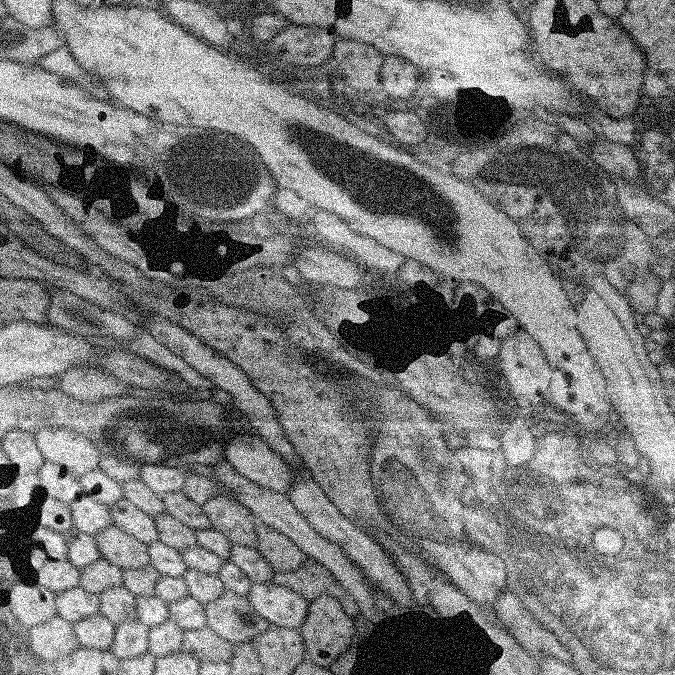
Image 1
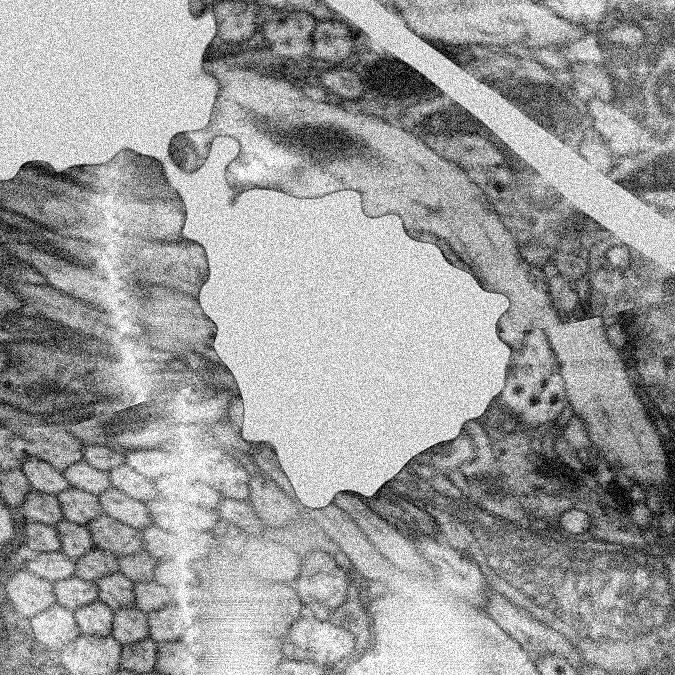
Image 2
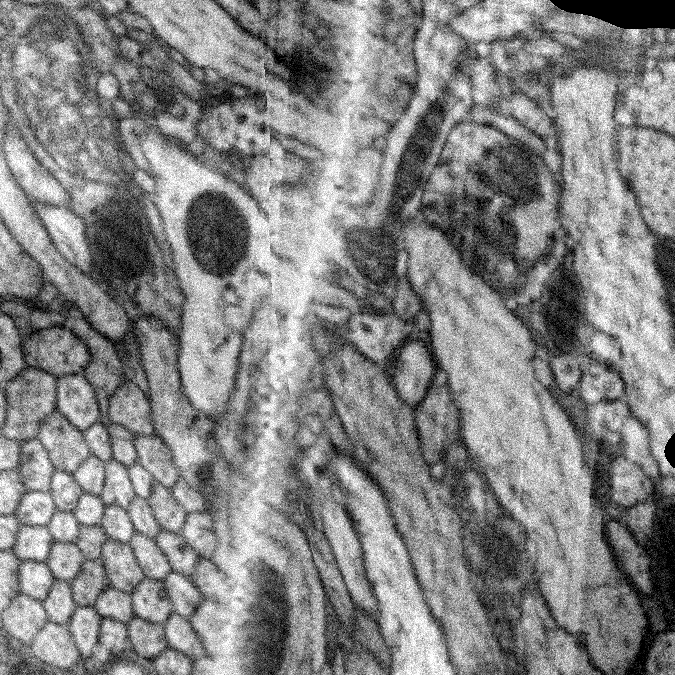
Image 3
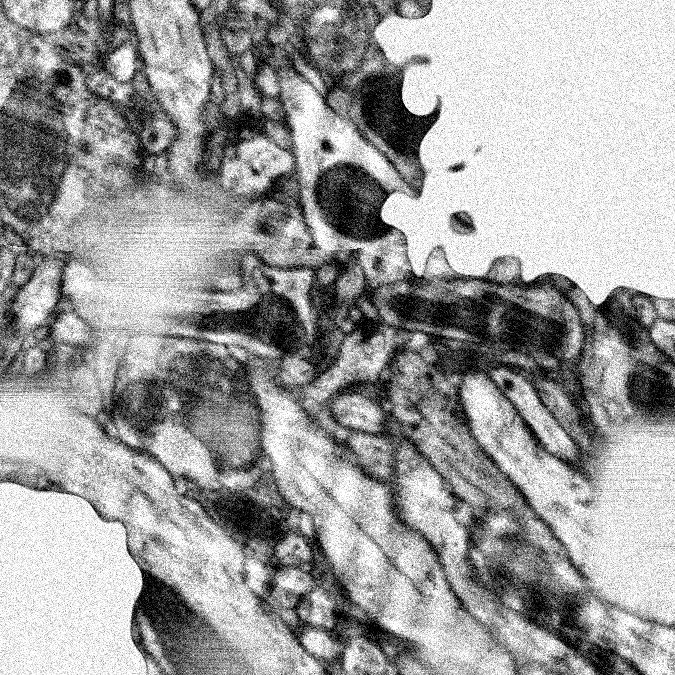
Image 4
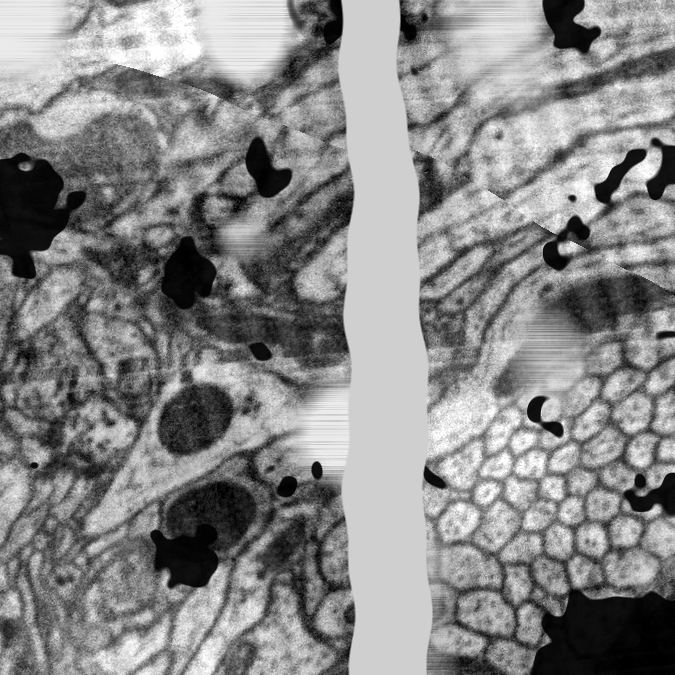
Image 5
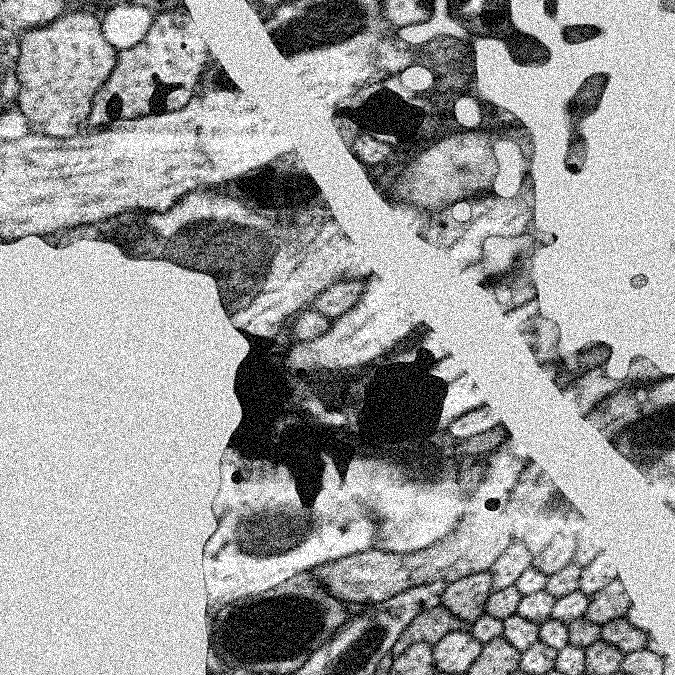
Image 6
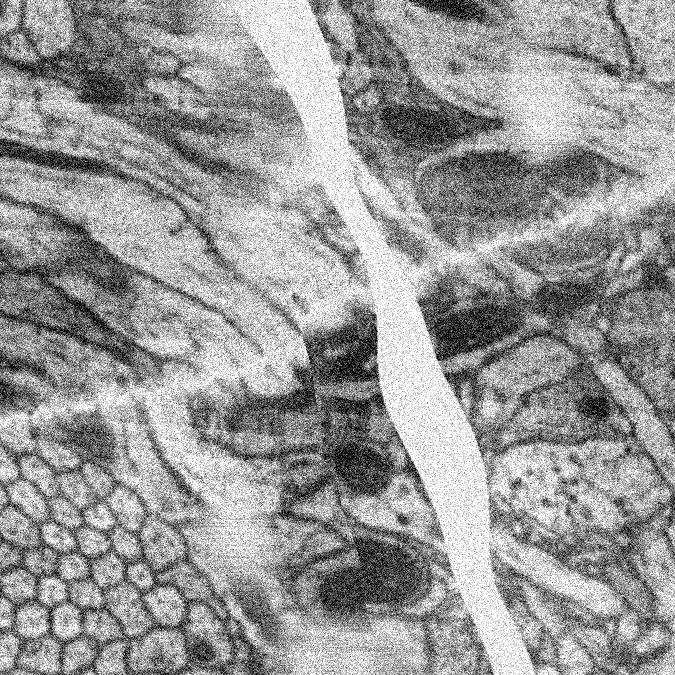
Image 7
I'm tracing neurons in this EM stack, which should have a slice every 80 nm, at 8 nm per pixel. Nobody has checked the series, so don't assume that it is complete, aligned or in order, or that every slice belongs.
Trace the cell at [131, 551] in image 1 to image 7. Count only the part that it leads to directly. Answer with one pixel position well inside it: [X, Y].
[15, 526]

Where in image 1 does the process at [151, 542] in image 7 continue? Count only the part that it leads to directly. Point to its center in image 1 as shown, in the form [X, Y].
[284, 555]

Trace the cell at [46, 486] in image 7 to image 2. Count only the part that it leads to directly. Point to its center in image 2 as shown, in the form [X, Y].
[123, 478]

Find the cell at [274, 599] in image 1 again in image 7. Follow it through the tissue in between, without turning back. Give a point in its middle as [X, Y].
[168, 608]

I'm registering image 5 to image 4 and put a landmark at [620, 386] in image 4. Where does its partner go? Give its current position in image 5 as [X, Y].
[529, 318]

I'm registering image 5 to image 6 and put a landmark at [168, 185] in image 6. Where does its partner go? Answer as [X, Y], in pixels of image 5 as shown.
[39, 84]

